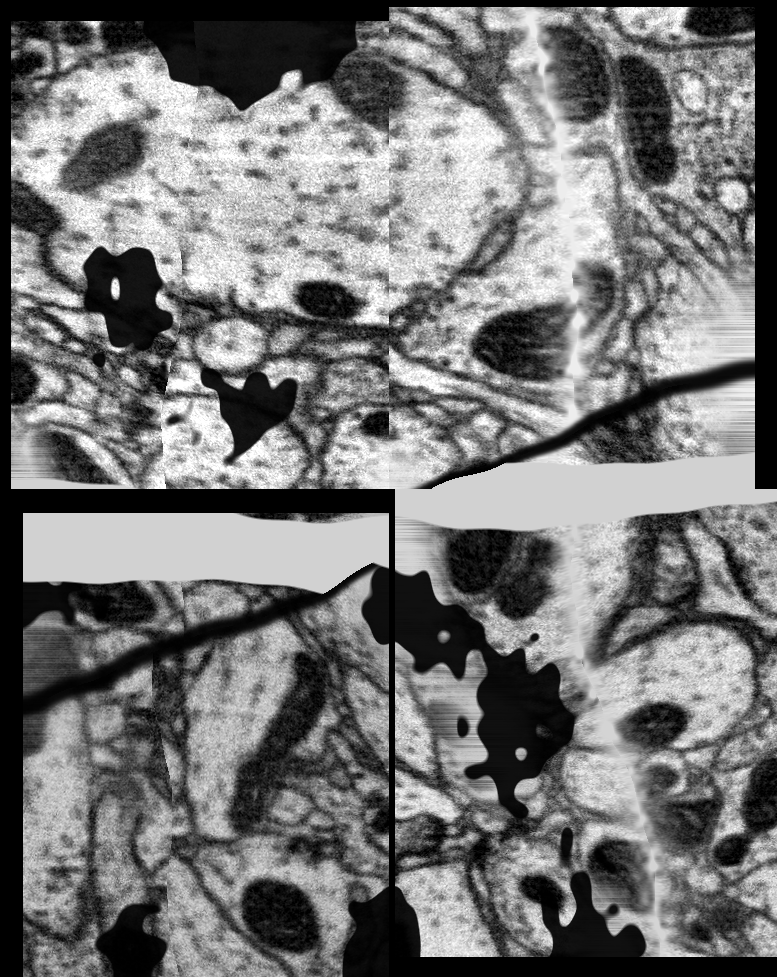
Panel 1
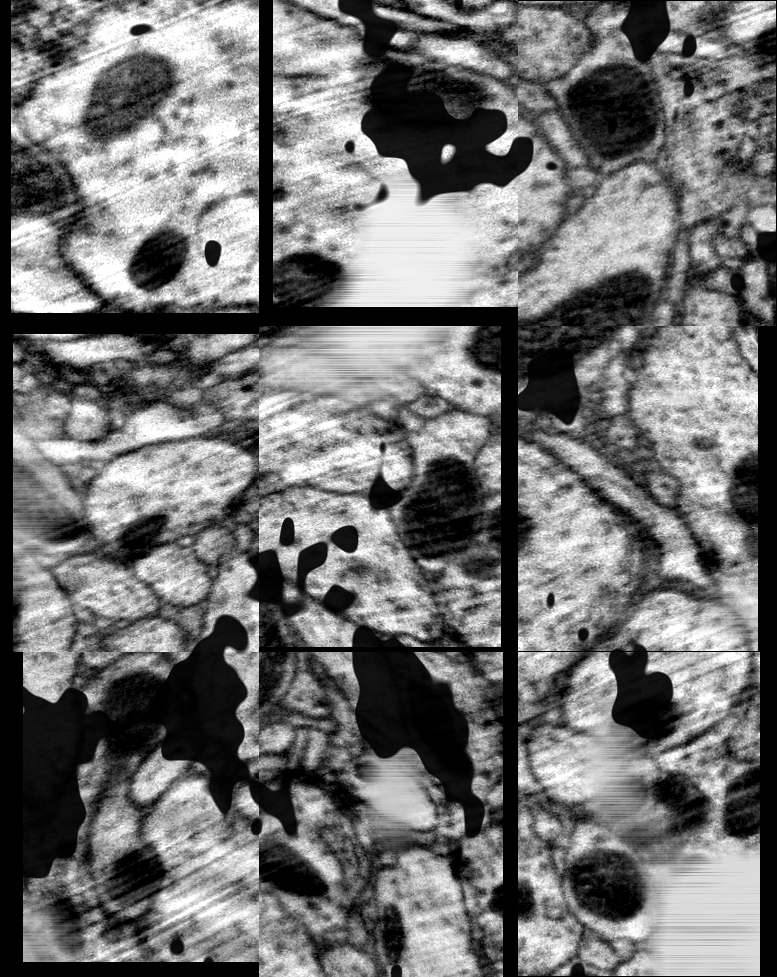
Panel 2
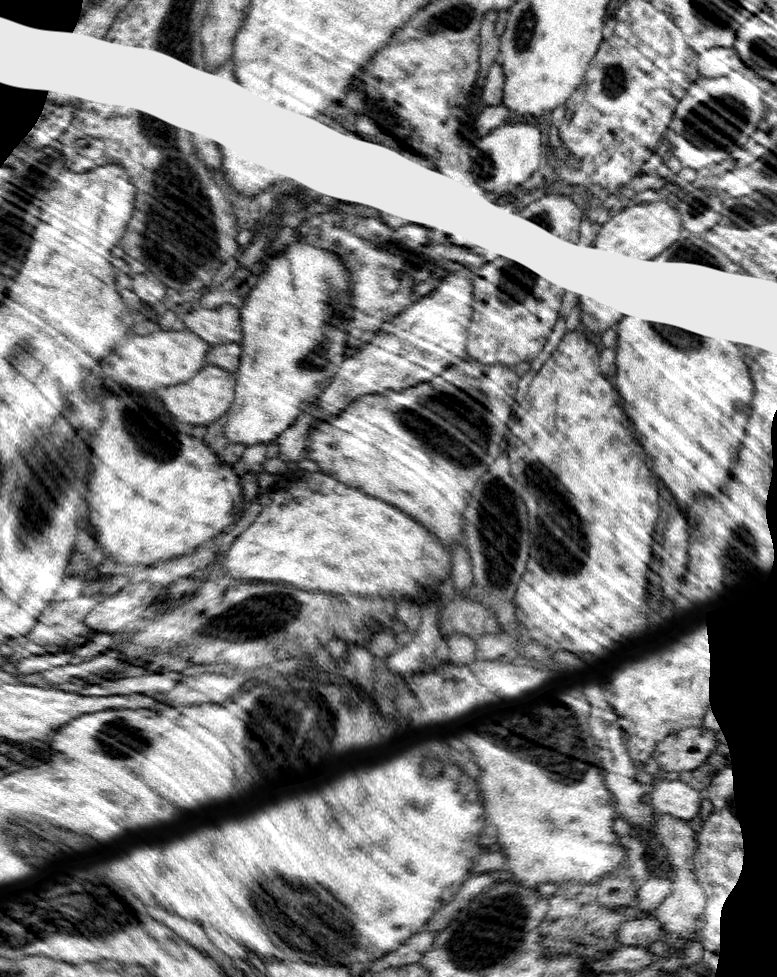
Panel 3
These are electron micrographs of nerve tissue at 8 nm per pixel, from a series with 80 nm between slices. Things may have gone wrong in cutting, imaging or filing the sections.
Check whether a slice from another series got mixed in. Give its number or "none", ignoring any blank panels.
none

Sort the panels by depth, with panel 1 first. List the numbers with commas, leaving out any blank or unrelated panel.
1, 2, 3

